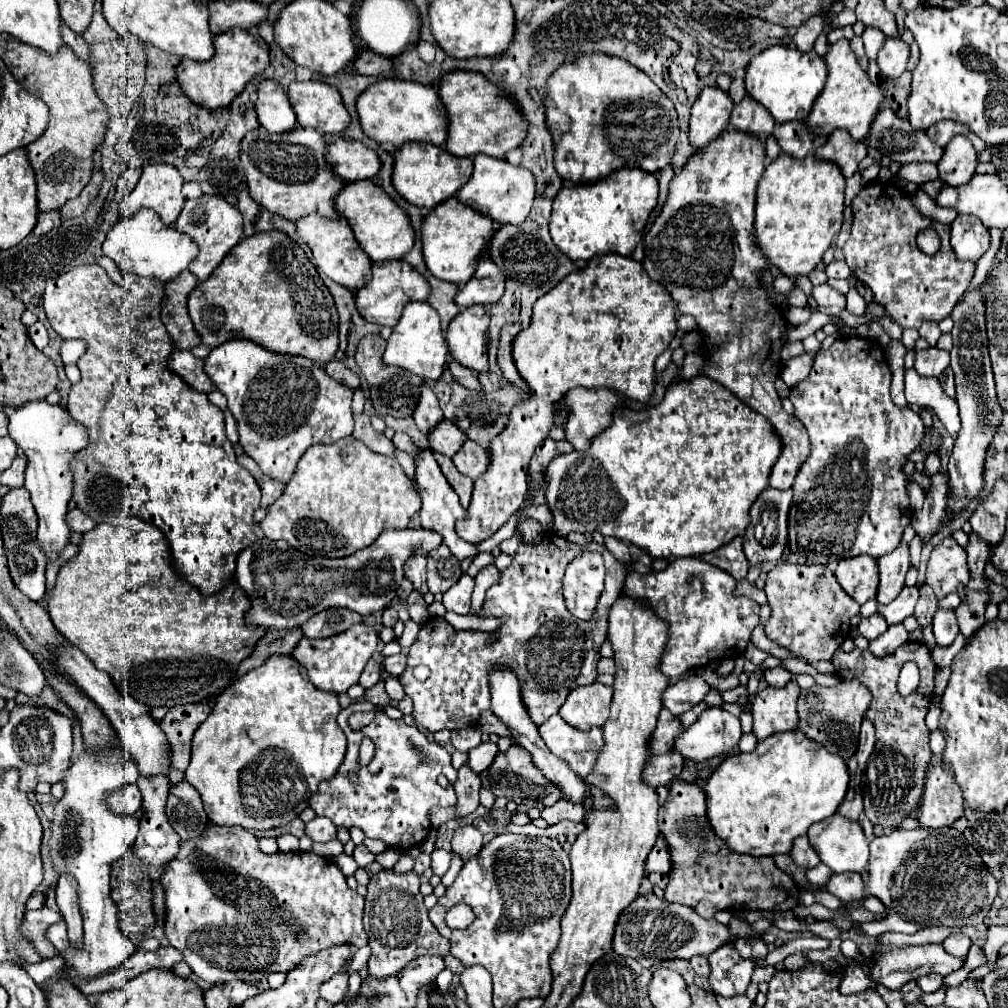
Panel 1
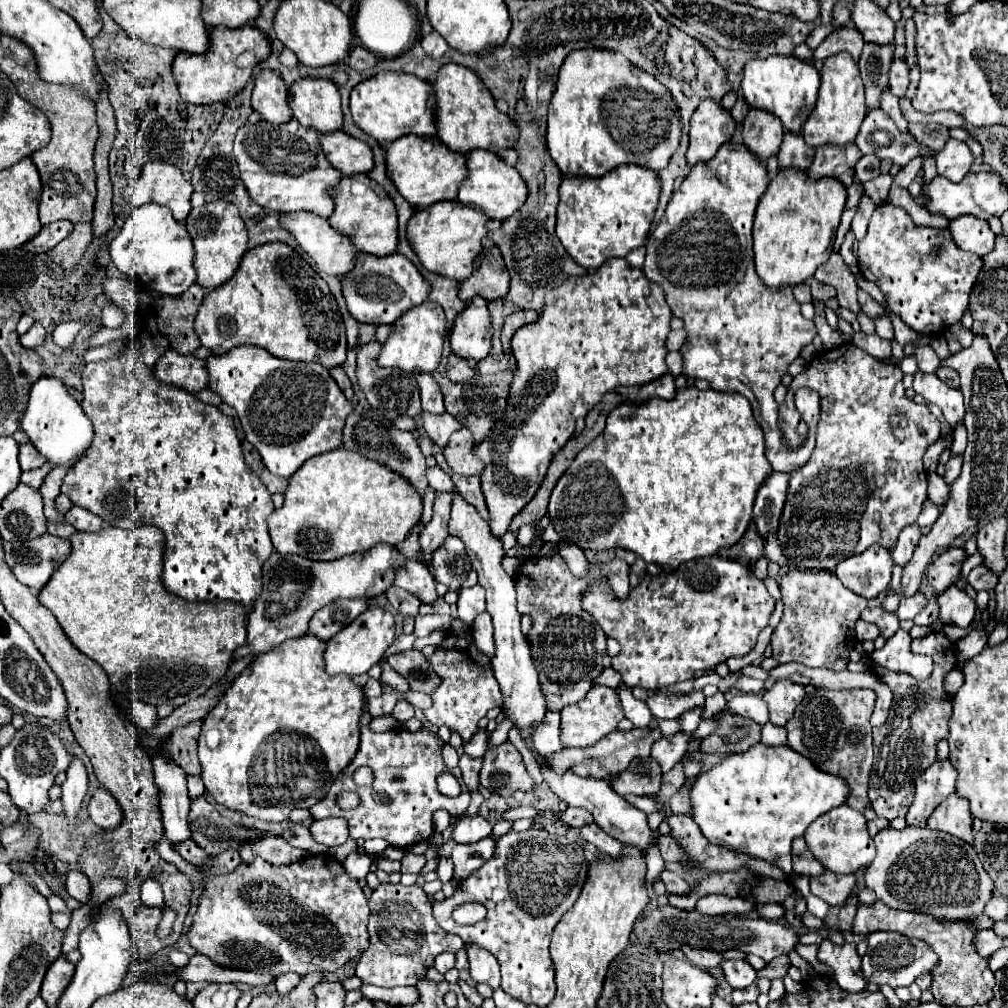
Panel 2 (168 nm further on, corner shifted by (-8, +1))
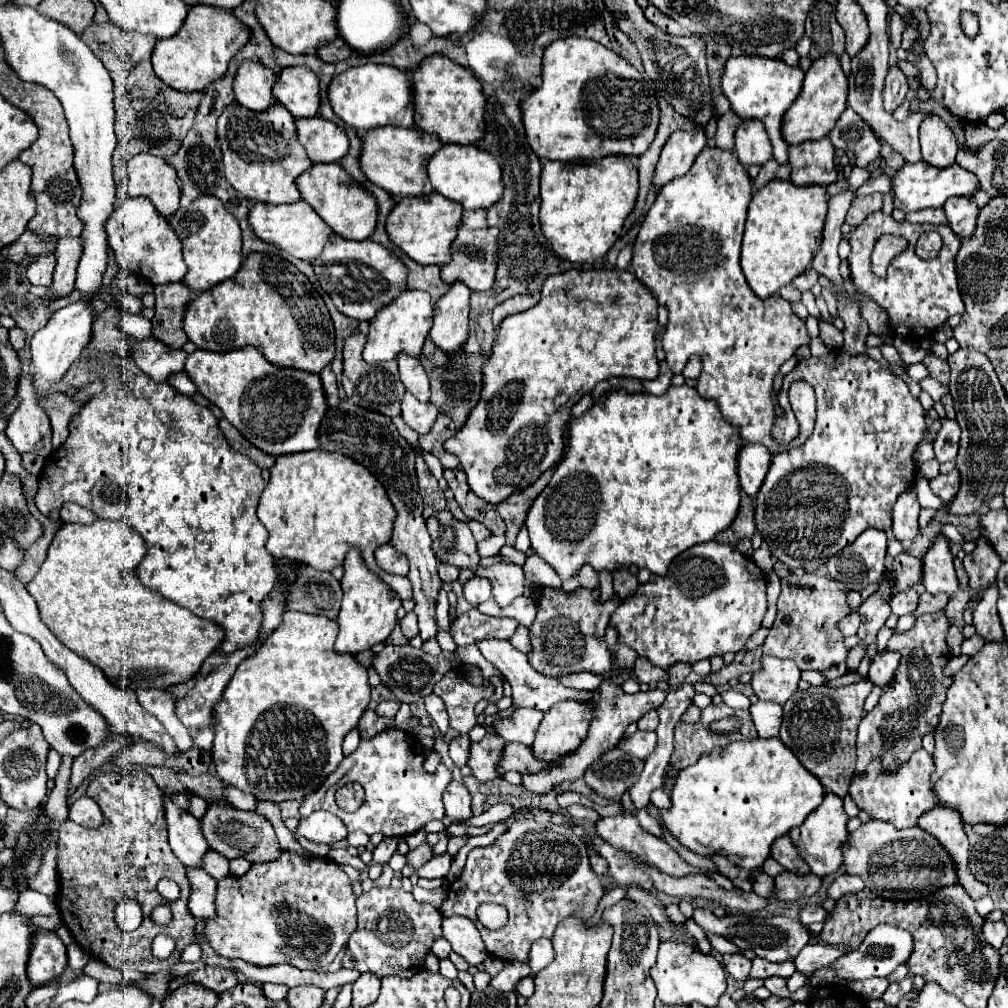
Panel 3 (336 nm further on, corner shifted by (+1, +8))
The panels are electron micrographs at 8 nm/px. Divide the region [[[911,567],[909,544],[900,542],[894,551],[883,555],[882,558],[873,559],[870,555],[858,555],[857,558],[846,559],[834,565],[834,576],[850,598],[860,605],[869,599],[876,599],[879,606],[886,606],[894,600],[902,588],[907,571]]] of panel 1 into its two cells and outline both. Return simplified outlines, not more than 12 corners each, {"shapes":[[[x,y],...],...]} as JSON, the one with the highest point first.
{"shapes":[[[909,544],[877,559],[875,599],[886,606],[905,587]],[[858,555],[834,565],[834,576],[860,605],[875,599],[877,559]]]}

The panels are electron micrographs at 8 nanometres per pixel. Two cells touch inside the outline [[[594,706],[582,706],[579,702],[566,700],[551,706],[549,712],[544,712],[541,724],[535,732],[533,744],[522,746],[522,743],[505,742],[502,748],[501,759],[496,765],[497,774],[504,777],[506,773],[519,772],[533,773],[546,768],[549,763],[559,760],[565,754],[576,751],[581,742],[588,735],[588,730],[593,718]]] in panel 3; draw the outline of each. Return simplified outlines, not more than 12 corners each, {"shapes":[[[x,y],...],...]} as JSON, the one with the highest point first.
{"shapes":[[[566,700],[544,712],[530,745],[554,763],[588,735],[594,706]],[[505,742],[496,770],[541,771],[546,762],[534,758],[530,746]]]}

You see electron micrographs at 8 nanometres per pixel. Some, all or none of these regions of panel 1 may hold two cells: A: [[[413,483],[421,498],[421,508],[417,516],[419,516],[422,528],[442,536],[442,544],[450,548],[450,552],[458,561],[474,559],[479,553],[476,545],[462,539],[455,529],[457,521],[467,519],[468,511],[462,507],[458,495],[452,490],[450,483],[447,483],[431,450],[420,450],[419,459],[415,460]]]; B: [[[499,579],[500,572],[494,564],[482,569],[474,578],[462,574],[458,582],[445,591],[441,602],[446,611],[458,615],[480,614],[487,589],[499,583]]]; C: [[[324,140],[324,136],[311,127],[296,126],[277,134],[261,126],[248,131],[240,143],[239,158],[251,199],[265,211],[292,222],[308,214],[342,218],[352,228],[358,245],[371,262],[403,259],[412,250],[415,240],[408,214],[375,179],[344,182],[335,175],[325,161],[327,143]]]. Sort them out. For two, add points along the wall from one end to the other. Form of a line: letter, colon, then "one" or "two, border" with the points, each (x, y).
A: one
B: two, border (473, 578), (474, 585), (470, 598), (471, 611)
C: two, border (345, 182), (333, 201), (333, 207), (339, 217)

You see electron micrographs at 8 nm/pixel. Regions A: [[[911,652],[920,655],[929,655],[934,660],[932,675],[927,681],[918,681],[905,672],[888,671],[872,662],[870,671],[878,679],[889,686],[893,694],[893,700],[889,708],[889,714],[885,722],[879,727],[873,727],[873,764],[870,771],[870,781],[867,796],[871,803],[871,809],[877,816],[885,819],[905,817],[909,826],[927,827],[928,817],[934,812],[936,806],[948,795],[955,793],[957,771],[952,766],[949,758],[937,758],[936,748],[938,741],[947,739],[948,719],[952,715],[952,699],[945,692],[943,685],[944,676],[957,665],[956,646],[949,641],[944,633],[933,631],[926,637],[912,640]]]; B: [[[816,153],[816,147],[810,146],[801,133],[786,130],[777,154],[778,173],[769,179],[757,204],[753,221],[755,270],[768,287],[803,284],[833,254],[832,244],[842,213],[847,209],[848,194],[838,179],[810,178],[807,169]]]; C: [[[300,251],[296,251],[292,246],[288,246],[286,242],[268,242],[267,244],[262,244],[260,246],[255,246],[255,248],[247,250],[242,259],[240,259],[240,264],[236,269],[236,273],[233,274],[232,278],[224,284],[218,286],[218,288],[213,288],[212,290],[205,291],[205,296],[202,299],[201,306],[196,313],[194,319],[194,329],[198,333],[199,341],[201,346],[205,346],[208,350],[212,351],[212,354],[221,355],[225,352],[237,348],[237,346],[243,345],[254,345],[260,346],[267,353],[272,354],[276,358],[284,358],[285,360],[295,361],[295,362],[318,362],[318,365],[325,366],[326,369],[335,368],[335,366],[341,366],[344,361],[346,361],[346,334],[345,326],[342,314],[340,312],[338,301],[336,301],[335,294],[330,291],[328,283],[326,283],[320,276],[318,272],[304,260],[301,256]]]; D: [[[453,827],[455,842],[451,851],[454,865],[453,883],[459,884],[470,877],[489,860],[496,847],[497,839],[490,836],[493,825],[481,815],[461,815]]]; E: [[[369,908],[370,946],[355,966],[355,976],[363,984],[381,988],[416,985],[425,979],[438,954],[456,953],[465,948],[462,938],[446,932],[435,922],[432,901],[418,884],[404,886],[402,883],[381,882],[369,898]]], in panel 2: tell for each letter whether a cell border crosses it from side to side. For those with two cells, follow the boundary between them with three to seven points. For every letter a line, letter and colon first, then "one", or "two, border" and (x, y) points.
A: two, border (937, 759), (916, 777), (913, 799), (904, 814), (905, 816)
B: two, border (779, 169), (791, 166), (806, 171)
C: one
D: two, border (489, 836), (469, 843), (455, 844)
E: one

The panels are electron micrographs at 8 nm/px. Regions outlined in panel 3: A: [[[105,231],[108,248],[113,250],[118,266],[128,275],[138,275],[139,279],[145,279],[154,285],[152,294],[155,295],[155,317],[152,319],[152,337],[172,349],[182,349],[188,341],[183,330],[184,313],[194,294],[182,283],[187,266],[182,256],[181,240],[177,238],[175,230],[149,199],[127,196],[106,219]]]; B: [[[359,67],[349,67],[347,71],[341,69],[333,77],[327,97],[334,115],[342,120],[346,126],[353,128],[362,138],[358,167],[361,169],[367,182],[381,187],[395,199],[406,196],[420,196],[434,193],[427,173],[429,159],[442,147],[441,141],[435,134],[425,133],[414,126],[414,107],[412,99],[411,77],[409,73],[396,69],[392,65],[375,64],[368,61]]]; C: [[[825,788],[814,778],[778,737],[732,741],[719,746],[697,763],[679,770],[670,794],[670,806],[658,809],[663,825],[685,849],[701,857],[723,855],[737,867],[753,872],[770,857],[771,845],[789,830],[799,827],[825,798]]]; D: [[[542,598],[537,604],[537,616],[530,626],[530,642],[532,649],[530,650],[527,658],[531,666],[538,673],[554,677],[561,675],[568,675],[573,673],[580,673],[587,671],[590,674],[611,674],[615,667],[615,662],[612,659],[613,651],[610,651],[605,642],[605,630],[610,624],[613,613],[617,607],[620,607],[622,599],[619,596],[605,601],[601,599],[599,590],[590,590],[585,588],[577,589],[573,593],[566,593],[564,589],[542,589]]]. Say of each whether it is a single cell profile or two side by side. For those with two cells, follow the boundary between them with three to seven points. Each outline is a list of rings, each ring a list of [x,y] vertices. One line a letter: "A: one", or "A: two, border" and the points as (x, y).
A: two, border (181, 282), (167, 282), (154, 286)
B: two, border (413, 126), (377, 126), (361, 135)
C: one
D: one

